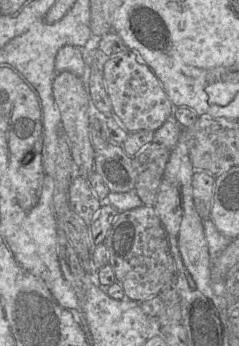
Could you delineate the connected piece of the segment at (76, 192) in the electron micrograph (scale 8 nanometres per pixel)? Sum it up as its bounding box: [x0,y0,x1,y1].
[68,177,101,224]

